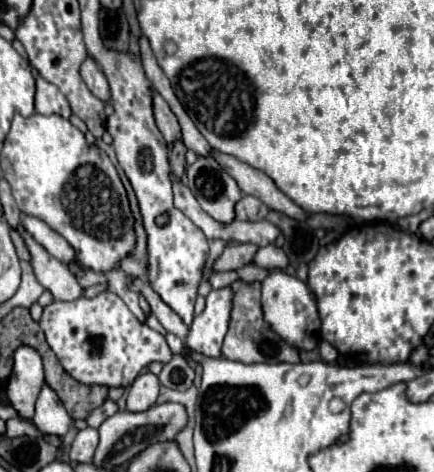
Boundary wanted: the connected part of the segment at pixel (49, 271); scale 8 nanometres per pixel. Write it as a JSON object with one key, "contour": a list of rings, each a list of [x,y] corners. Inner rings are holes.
{"contour":[[[23,230],[21,236],[31,254],[31,266],[37,280],[45,290],[53,294],[55,300],[75,300],[83,296],[83,288],[63,262],[53,258],[41,244],[37,244],[29,232]]]}

